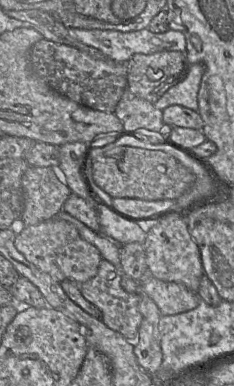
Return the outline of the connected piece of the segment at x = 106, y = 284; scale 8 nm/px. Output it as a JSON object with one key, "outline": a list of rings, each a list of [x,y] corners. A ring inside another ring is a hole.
{"outline":[[[102,258],[97,274],[80,284],[80,291],[88,302],[99,308],[102,322],[132,343],[138,338],[138,330],[142,321],[139,310],[140,293],[128,293],[122,288],[121,278],[123,275],[123,270],[122,275],[119,275],[114,264]]]}

